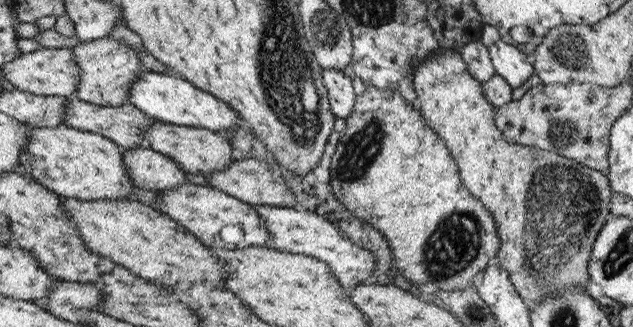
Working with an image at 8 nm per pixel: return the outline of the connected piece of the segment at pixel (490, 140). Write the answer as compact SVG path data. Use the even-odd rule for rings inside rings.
M442 49L439 54L431 54L428 59L416 64L413 67L413 90L422 121L442 140L454 158L466 191L488 208L499 240L494 264L508 274L514 290L527 308L533 308L540 298L558 294L564 288L585 290L591 248L609 213L611 191L604 173L534 146L508 144L495 128L495 108L482 95L481 84L466 71L456 51Z

